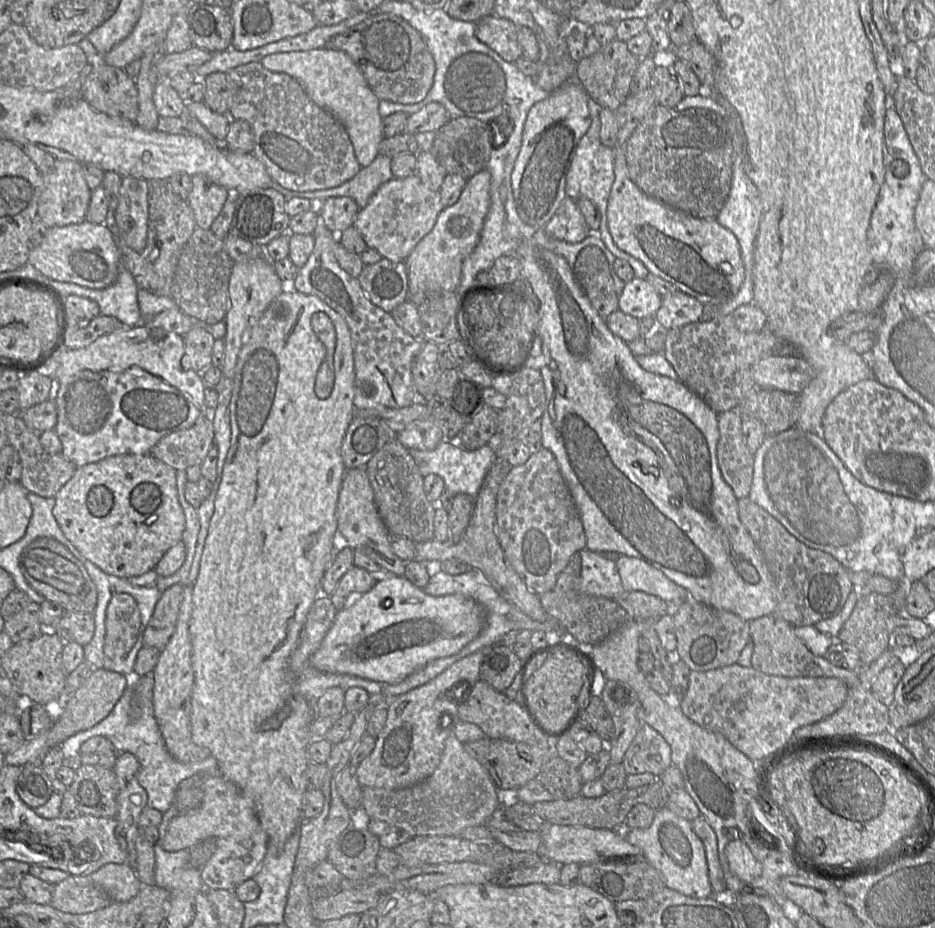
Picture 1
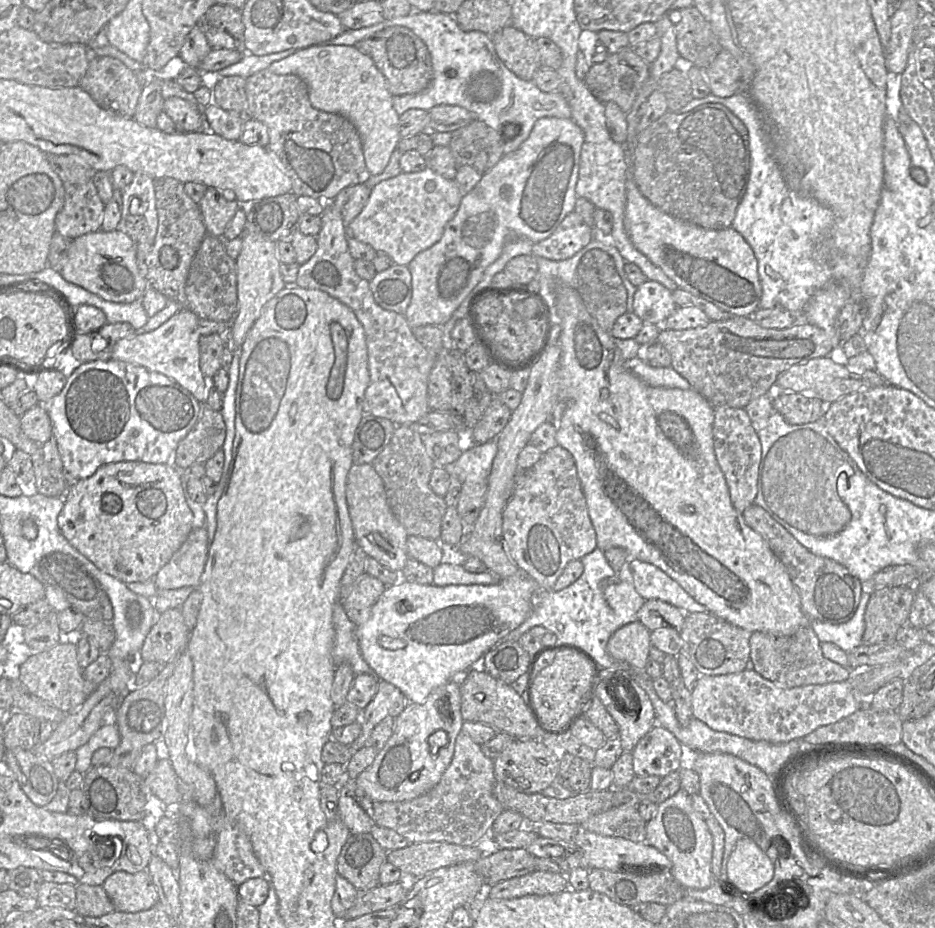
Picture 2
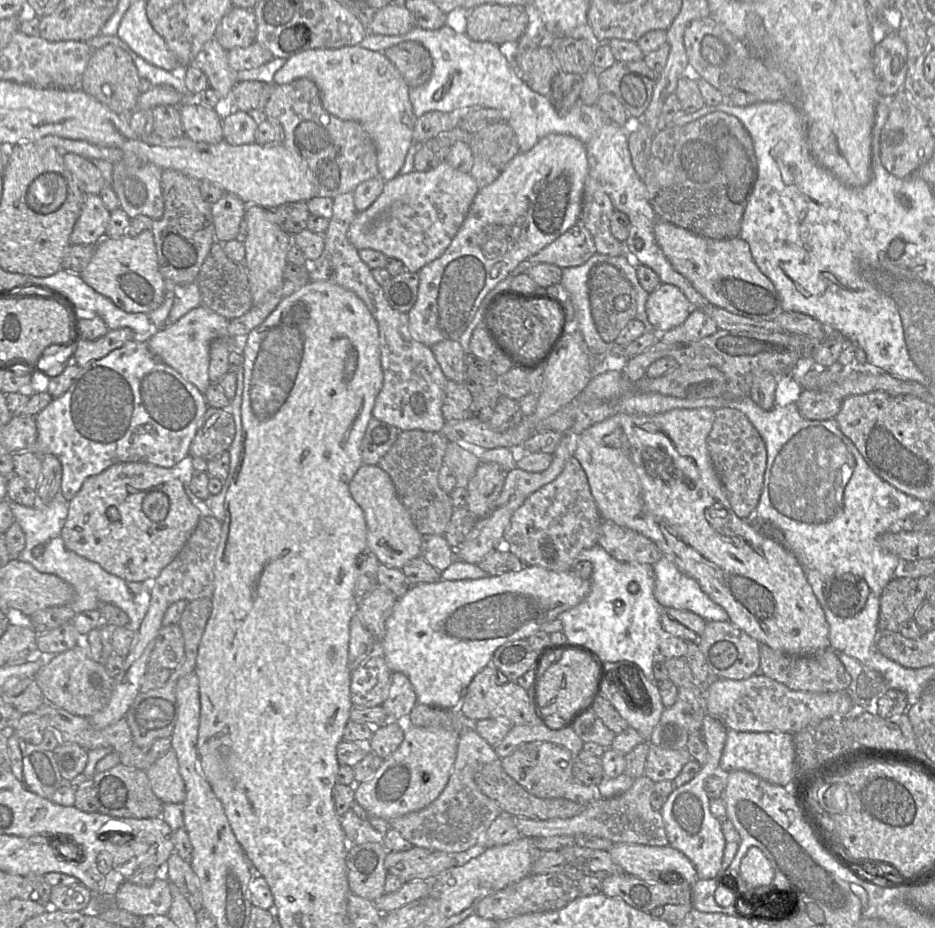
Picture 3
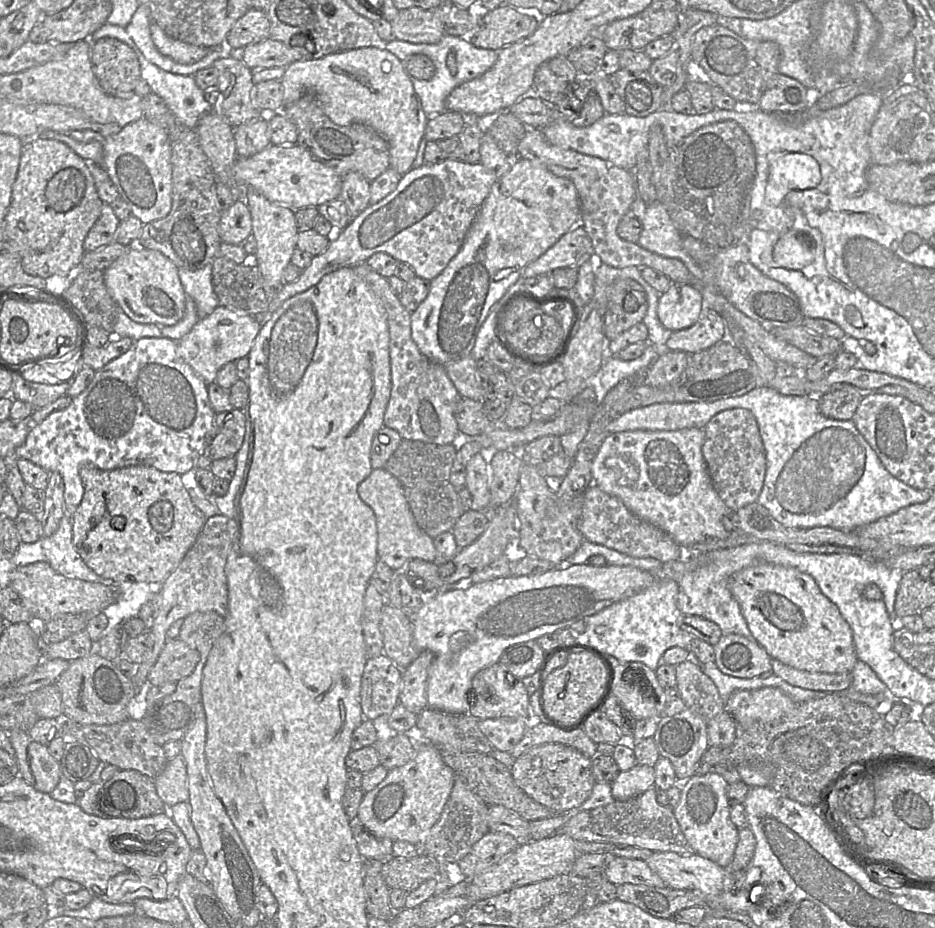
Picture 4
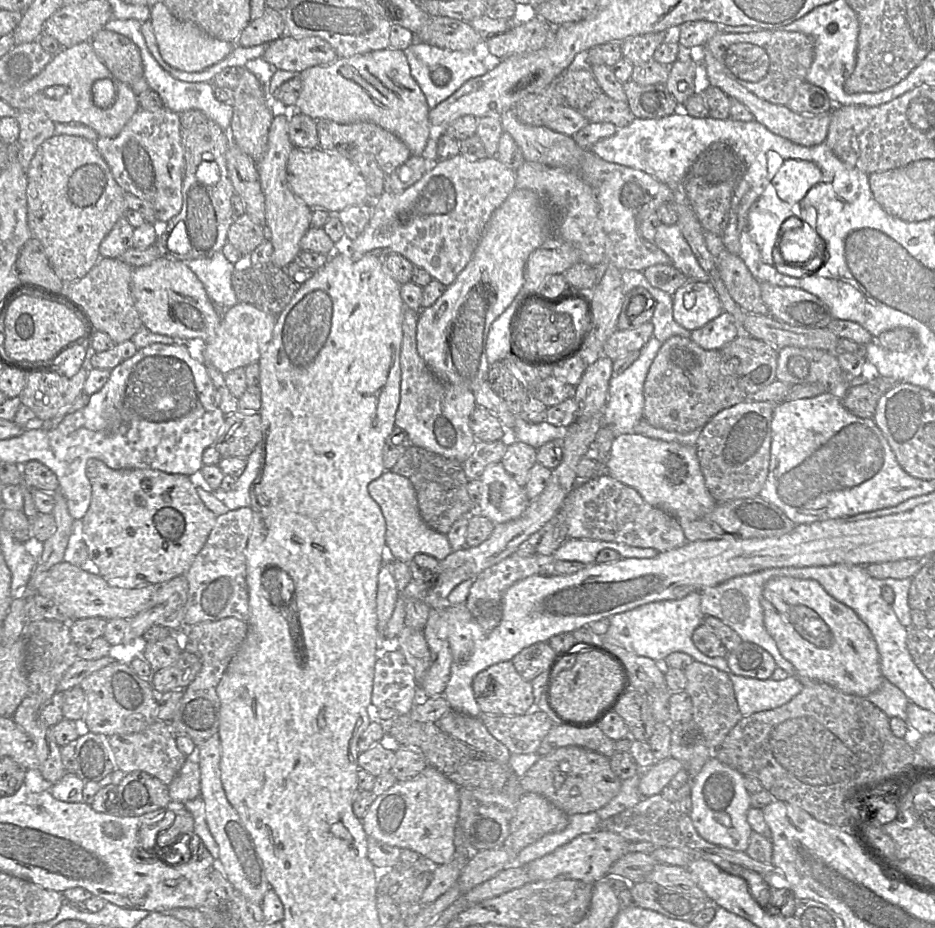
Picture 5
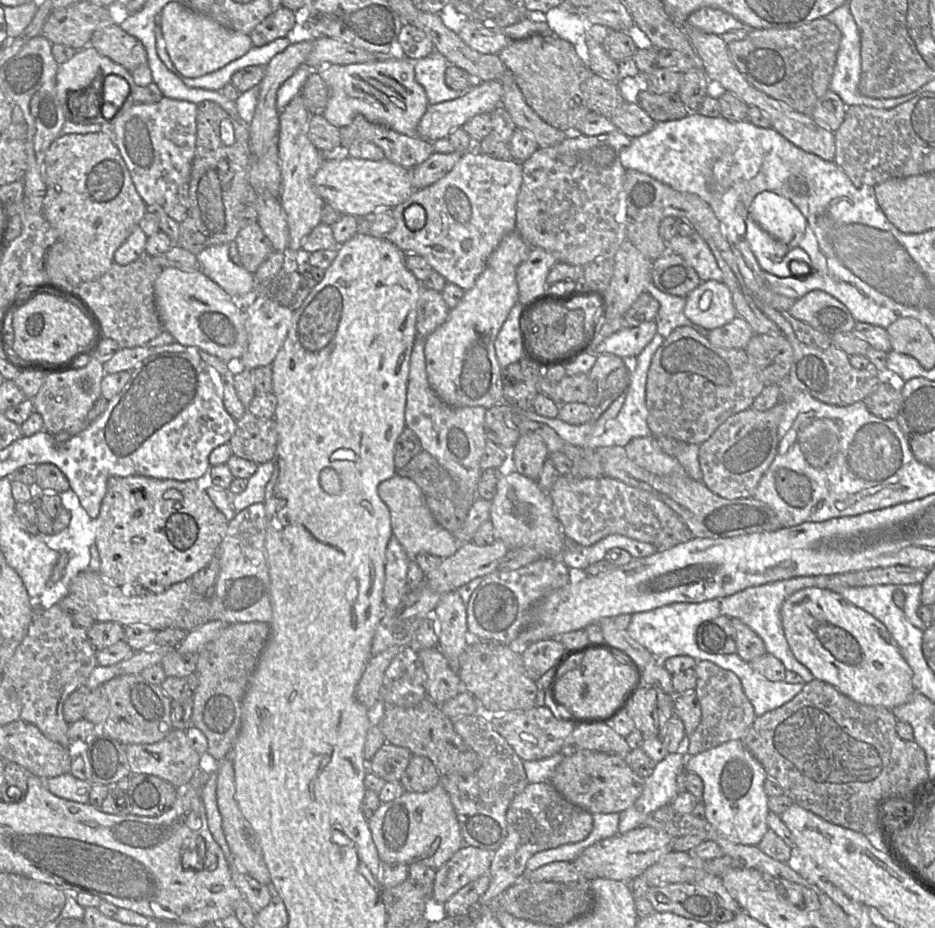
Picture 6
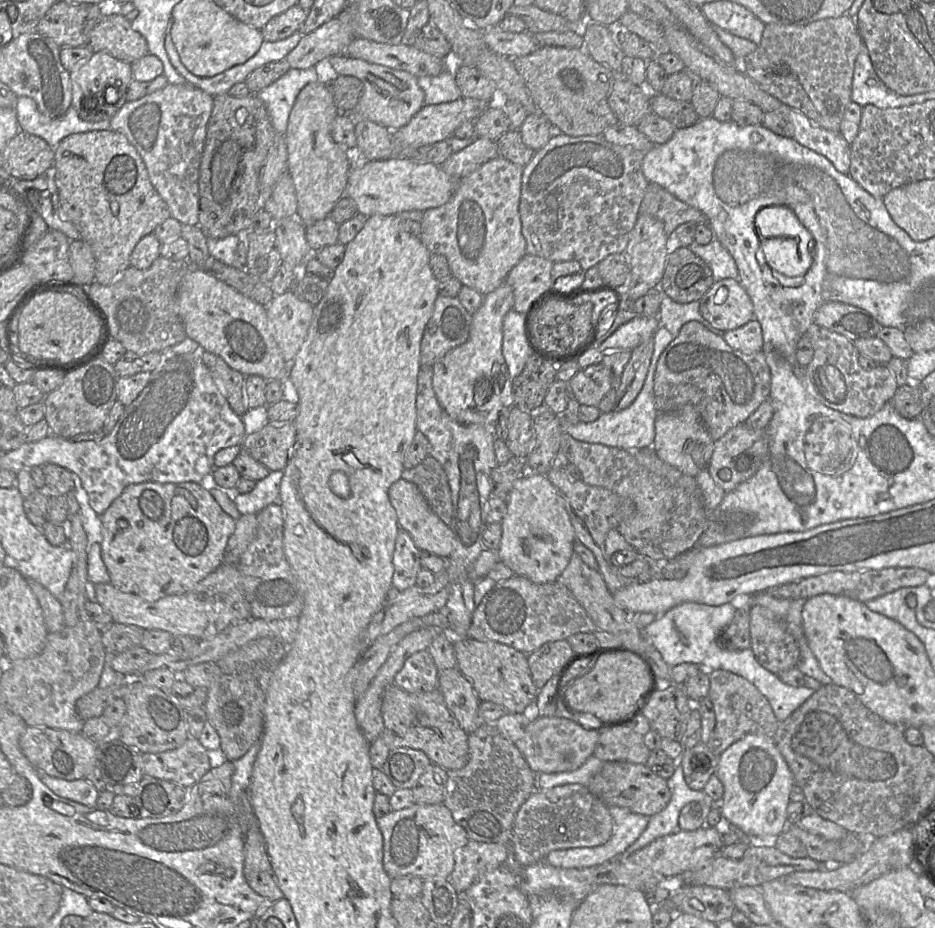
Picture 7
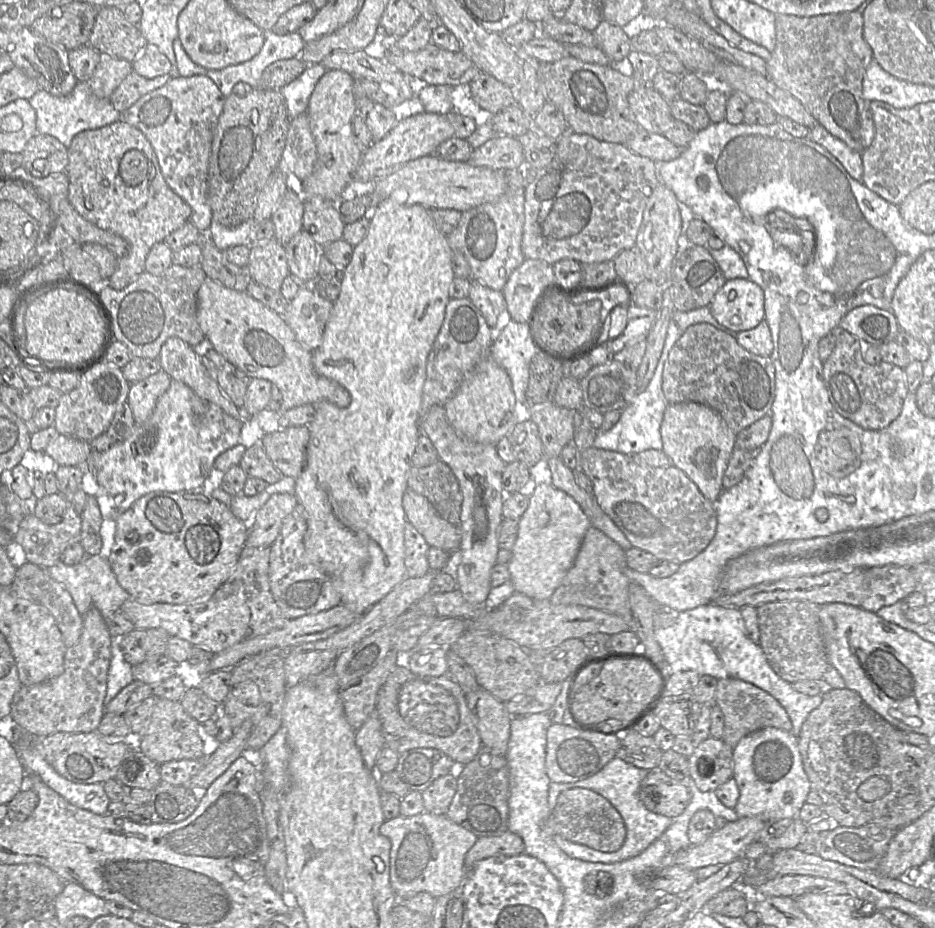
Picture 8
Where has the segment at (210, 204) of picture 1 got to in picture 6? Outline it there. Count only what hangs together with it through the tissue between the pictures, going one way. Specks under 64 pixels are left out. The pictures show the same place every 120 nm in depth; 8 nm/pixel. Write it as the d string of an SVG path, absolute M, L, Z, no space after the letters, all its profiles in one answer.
M257 222L243 227L234 242L241 257L241 265L252 274L274 251L270 240Z

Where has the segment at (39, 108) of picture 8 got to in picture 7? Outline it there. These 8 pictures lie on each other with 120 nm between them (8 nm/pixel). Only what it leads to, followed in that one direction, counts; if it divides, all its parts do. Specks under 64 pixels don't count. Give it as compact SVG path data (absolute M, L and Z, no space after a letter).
M28 96L18 97L16 114L20 131L38 136L54 148L70 134L108 130L111 121L111 118L100 121L83 120L72 106L61 117L50 119L39 112L36 102Z

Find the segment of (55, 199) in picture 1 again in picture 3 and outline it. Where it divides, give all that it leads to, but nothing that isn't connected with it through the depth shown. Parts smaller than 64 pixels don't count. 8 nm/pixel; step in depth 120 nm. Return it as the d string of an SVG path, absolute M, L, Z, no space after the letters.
M86 193L79 217L70 235L70 243L97 245L106 235L110 212L97 194Z

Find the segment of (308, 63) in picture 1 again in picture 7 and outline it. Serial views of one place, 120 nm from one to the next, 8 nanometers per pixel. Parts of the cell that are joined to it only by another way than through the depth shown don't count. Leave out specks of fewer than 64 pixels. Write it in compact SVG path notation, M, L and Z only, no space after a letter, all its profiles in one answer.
M345 54L333 55L328 59L339 75L356 77L363 84L357 105L352 110L340 112L340 115L348 116L354 123L368 120L395 131L407 125L424 106L424 92L417 83L417 77L406 71L372 64Z

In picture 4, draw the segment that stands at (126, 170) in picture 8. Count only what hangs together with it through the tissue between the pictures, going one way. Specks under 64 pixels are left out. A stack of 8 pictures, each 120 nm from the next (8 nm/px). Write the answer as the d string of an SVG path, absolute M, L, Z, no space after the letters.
M44 137L25 140L16 180L12 186L11 203L4 222L4 242L20 255L23 270L48 278L74 274L85 254L84 240L99 218L103 206L86 160L61 141Z

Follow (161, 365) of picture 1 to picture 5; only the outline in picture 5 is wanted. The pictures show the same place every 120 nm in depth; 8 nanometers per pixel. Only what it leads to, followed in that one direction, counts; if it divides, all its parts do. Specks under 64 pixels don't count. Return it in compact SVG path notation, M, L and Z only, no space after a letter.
M237 303L220 310L221 319L212 338L205 341L203 364L210 364L221 373L246 367L258 362L263 350L272 338L276 316L268 314L248 303Z

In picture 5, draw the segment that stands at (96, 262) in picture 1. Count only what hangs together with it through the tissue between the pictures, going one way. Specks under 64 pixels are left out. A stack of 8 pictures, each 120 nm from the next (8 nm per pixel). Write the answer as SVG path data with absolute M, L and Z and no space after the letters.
M160 257L148 265L133 269L131 292L140 319L148 330L172 338L207 341L221 319L202 282L181 260Z

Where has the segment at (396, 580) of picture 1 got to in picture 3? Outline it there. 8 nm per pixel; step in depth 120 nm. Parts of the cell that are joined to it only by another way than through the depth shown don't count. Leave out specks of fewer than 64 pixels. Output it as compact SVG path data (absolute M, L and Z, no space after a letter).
M526 566L517 572L506 572L483 579L412 585L397 599L385 623L385 635L378 651L393 673L401 672L410 680L418 703L456 710L467 687L483 668L491 664L493 653L507 642L527 640L548 622L582 602L590 592L590 579L582 579L572 570L556 572L539 566Z

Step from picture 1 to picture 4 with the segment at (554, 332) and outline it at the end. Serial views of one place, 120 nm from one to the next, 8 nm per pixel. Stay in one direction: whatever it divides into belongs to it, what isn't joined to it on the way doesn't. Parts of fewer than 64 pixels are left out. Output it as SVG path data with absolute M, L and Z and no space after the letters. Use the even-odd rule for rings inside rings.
M683 428L673 431L634 430L609 434L592 463L593 484L606 494L620 499L637 517L667 533L684 551L708 540L726 539L725 517L729 509L715 490L702 446L704 428ZM758 562L733 574L729 588L740 606L751 634L772 659L808 672L852 673L859 660L852 629L838 607L822 593L810 575L793 567Z

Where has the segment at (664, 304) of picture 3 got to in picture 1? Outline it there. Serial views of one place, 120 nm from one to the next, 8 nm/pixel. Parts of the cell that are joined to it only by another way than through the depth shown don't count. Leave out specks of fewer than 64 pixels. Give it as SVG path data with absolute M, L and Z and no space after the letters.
M635 276L632 280L625 282L619 294L618 306L623 313L639 320L654 317L661 306L661 299L661 295L650 283Z

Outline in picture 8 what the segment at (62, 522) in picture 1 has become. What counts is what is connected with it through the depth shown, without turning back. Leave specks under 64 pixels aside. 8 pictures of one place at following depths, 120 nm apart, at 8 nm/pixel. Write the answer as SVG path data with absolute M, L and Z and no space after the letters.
M202 489L177 493L155 491L138 499L116 519L108 563L130 599L144 604L190 604L211 597L233 572L248 536L248 525Z

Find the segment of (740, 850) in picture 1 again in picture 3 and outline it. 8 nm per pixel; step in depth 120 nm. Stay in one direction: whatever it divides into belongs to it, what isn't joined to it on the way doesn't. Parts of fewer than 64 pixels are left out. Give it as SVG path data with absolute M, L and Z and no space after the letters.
M750 847L740 864L740 878L746 887L768 886L774 878L774 869L757 847Z

